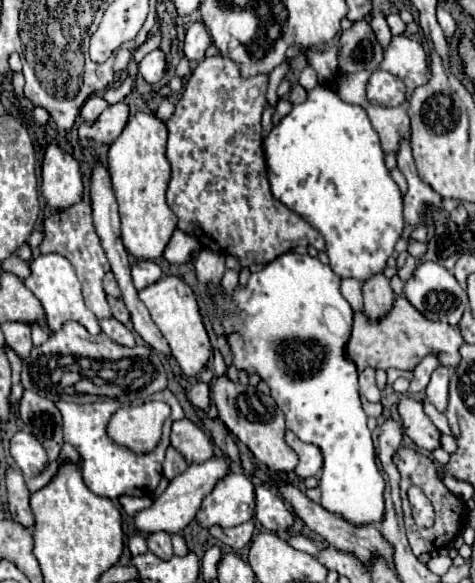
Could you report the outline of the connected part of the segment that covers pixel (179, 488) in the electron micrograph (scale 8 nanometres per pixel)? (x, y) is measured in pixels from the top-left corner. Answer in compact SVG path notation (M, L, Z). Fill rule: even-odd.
M212 456L208 462L200 462L200 464L190 464L188 470L180 476L176 476L168 488L164 490L164 494L160 494L150 508L144 508L140 512L136 512L132 518L134 518L134 526L138 528L138 532L142 534L154 534L154 532L168 532L168 534L176 534L180 532L182 528L186 528L198 508L200 508L200 502L204 500L204 496L208 496L212 492L212 488L216 486L216 482L220 478L224 478L224 474L228 474L230 470L230 462L226 458L216 458Z

